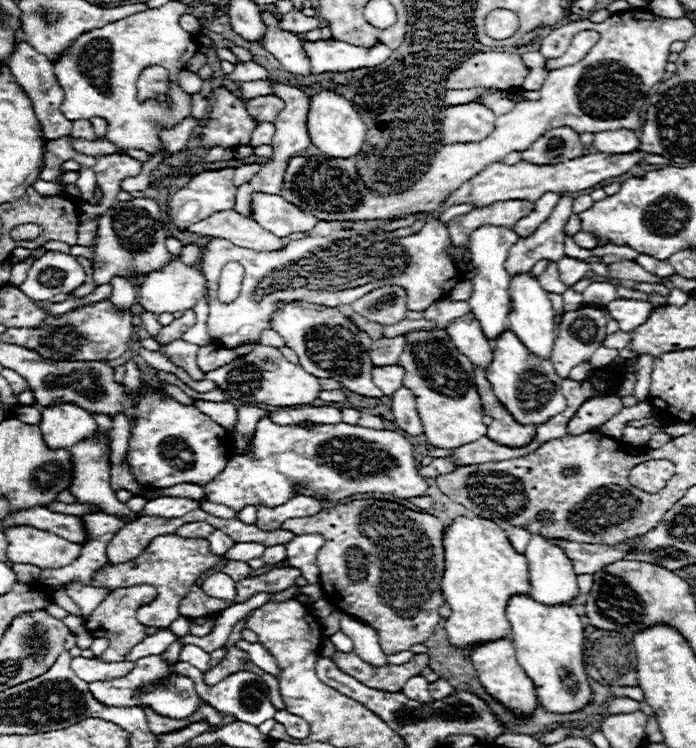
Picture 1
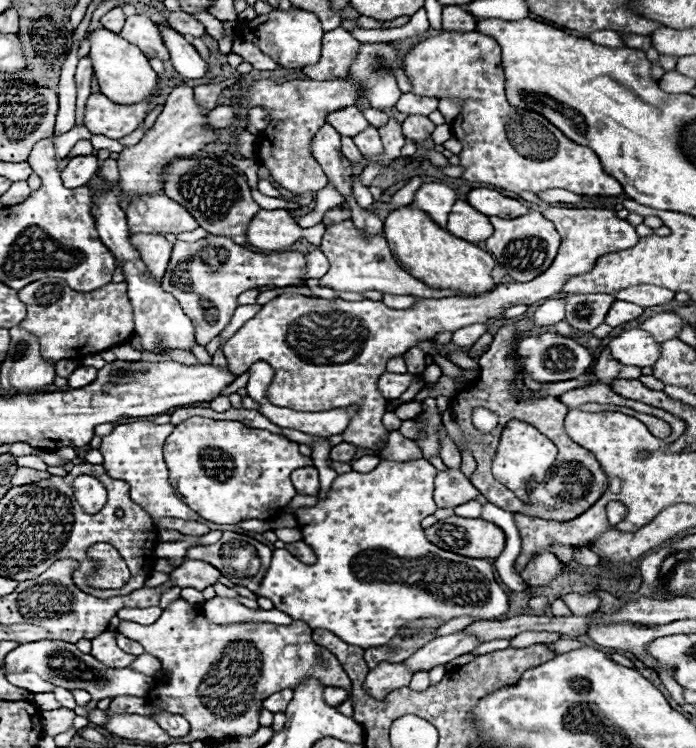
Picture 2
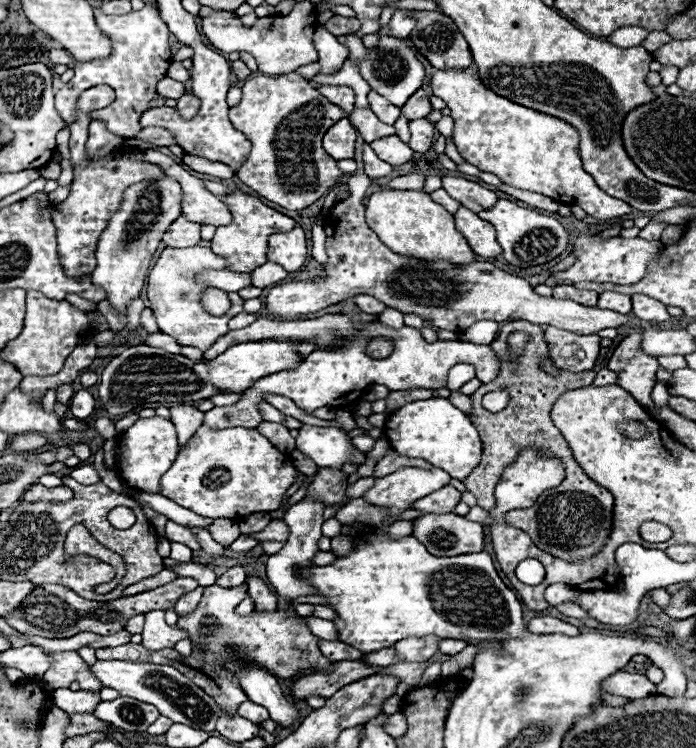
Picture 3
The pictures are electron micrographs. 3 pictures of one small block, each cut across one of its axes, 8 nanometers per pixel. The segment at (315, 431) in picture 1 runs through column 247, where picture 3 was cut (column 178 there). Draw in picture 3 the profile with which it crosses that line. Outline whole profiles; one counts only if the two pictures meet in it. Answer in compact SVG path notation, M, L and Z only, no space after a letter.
M200 426L186 448L176 456L170 470L162 476L160 494L198 516L244 518L254 512L278 510L296 474L298 470L292 466L292 460L278 452L258 430L212 430Z

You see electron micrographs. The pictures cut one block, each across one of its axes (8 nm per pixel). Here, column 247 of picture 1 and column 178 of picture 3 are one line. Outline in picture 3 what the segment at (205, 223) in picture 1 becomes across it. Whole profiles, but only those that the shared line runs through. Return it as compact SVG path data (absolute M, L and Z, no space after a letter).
M180 216L168 226L162 240L166 246L174 246L174 248L194 246L200 240L200 224L190 222L186 216Z

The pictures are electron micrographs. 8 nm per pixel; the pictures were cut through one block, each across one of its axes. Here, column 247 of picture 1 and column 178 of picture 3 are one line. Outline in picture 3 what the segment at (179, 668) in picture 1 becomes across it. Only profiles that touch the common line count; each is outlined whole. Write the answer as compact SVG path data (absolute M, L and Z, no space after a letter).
M98 660L94 666L90 666L90 670L102 682L102 686L114 688L124 696L132 696L136 700L154 704L156 708L160 708L162 716L172 718L172 722L178 724L190 724L192 728L212 732L216 728L216 720L224 714L224 710L216 704L212 696L208 696L202 688L198 688L192 680L188 680L172 666L122 662L122 660Z

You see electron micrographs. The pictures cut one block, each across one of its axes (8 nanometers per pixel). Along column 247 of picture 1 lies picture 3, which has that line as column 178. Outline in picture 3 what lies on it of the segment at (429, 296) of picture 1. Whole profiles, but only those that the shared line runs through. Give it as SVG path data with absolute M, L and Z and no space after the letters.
M188 246L188 248L166 248L156 266L152 268L150 276L148 276L148 300L150 300L150 308L158 320L160 332L170 334L172 338L176 338L176 342L180 346L194 346L194 348L208 348L210 344L214 344L216 338L224 336L228 332L228 320L236 314L242 312L242 304L244 300L238 294L228 294L232 308L216 318L210 316L202 304L198 302L198 290L204 290L204 286L196 284L194 276L196 272L204 270L204 268L214 268L214 270L224 270L226 262L216 256L210 248L206 246Z

